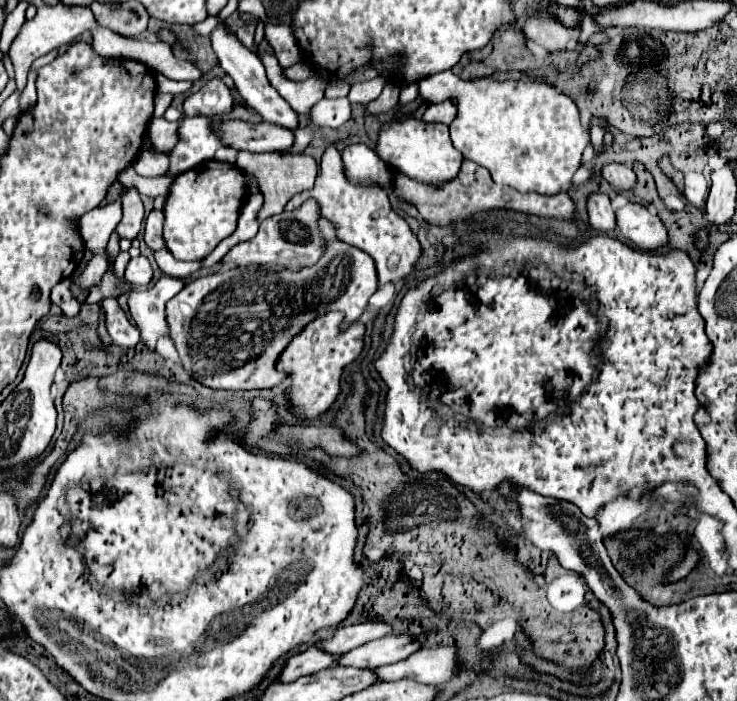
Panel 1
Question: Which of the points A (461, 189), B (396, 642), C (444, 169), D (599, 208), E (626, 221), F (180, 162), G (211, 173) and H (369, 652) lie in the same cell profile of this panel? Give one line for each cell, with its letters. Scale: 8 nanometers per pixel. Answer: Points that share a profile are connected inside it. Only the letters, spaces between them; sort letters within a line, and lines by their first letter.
A
B H
C
D
E
F
G

